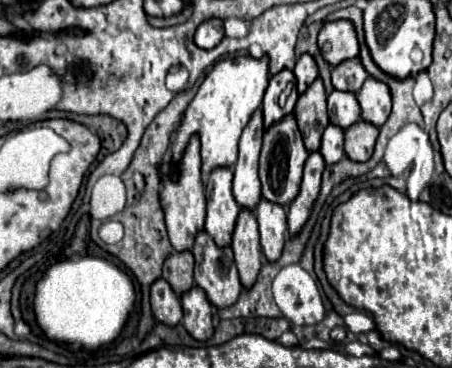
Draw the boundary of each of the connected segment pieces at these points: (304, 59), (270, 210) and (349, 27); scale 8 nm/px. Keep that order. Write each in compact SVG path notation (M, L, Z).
M301 55L297 59L297 65L293 69L295 73L295 87L297 87L297 93L303 95L307 91L307 87L317 79L317 65L313 61L311 55Z
M261 199L261 203L255 209L259 233L261 233L261 247L265 259L279 259L285 235L287 235L287 215L285 209L277 203L269 203Z
M327 21L319 33L319 49L323 59L335 67L341 61L355 59L359 55L359 41L351 21Z

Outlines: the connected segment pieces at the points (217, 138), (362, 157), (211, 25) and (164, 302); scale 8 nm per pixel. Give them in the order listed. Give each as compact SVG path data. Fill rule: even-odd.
M237 57L237 59L221 59L215 63L215 67L209 71L205 81L201 83L197 95L183 111L179 125L173 131L171 141L171 179L179 179L177 165L183 159L185 147L193 135L201 141L201 171L211 173L217 167L233 167L237 161L237 143L241 137L243 127L249 123L253 113L261 107L263 93L269 83L269 69L267 69L267 57L253 59L253 57Z
M357 121L345 131L345 153L353 161L369 161L379 129L367 121Z
M207 19L195 31L195 45L201 49L213 49L223 39L223 21L221 19Z
M157 279L151 285L151 309L155 319L169 327L175 327L183 317L181 301L165 279Z

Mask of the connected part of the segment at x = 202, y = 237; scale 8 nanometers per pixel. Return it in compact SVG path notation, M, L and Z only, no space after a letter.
M201 231L195 239L193 255L197 287L207 293L213 307L231 307L237 301L237 295L241 295L241 283L231 247L217 247L215 241Z

